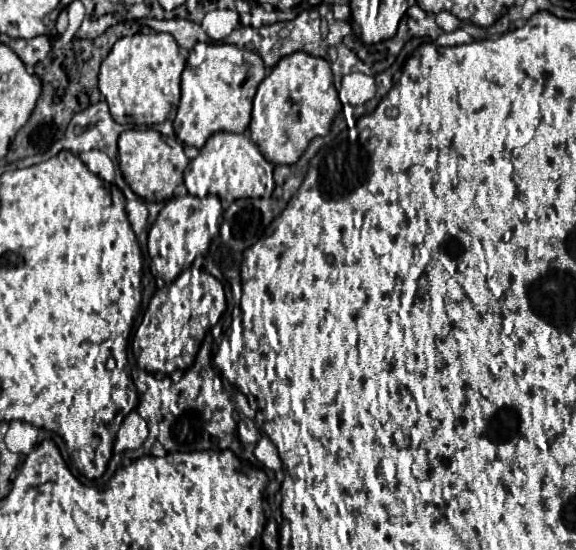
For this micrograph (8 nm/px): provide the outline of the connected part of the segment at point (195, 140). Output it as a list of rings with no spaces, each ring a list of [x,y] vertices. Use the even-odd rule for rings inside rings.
[[[198,42],[188,56],[182,72],[182,100],[174,118],[174,132],[186,146],[202,148],[216,132],[246,132],[250,124],[252,98],[264,80],[266,68],[256,52],[242,50],[234,44]]]

